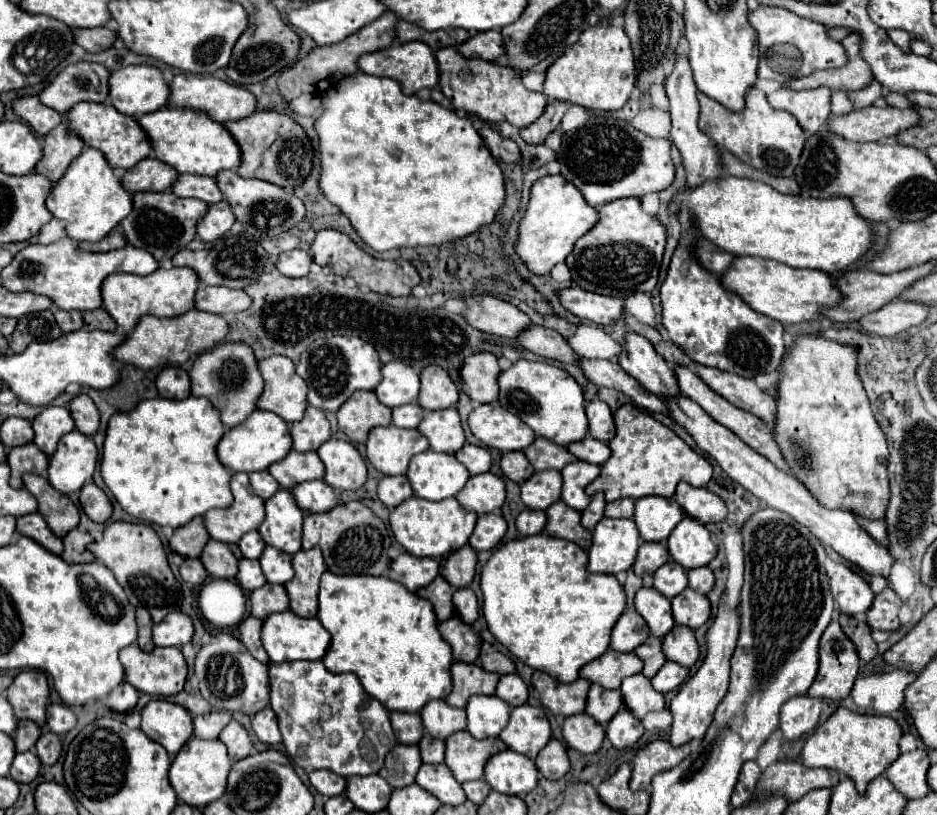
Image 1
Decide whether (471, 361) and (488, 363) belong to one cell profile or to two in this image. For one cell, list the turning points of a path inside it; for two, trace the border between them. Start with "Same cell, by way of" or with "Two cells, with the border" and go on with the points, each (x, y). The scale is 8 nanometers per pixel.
Same cell, by way of (487, 361)

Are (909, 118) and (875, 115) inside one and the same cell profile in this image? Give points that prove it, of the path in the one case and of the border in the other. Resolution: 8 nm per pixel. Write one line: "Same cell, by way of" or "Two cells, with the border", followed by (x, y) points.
Same cell, by way of (891, 117)

